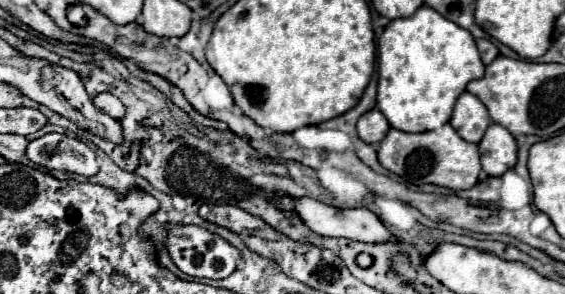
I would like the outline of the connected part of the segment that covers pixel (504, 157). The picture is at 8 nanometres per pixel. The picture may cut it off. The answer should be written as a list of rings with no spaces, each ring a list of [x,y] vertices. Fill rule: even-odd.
[[[491,124],[479,142],[481,164],[489,176],[503,176],[517,164],[517,142],[515,138],[501,126]]]

